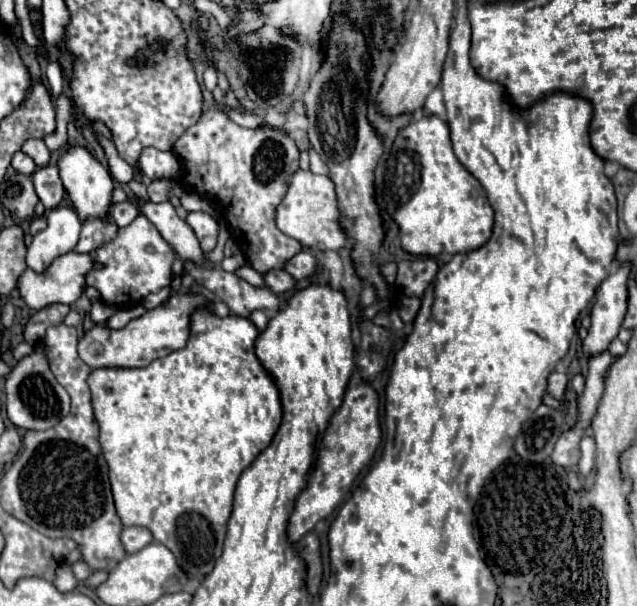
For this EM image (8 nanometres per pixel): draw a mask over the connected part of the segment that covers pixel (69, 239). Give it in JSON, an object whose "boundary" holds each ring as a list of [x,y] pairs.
{"boundary":[[[55,207],[47,213],[47,221],[47,229],[37,233],[27,247],[27,267],[35,273],[43,273],[53,259],[73,251],[79,241],[81,221],[75,209]]]}

